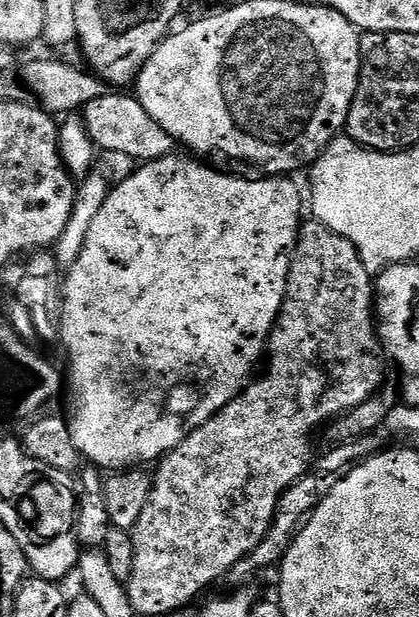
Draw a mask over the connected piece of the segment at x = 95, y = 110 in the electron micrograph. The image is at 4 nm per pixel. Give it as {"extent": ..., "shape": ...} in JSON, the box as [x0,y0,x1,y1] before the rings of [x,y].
{"extent":[81,92,173,163],"shape":[[[110,92],[90,100],[81,110],[81,119],[100,151],[128,154],[131,158],[139,158],[140,163],[156,162],[159,158],[168,157],[172,153],[173,141],[169,132],[165,132],[130,93],[127,95],[127,92]]]}

